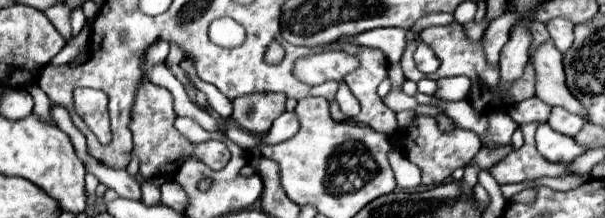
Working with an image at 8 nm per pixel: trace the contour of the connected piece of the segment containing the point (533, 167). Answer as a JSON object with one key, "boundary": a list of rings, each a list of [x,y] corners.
{"boundary":[[[521,124],[521,132],[525,138],[525,144],[519,150],[513,150],[507,158],[497,162],[489,168],[489,174],[499,184],[513,184],[513,182],[525,182],[535,180],[541,176],[563,176],[567,174],[567,164],[551,164],[547,162],[537,150],[535,150],[535,130],[539,124]]]}

